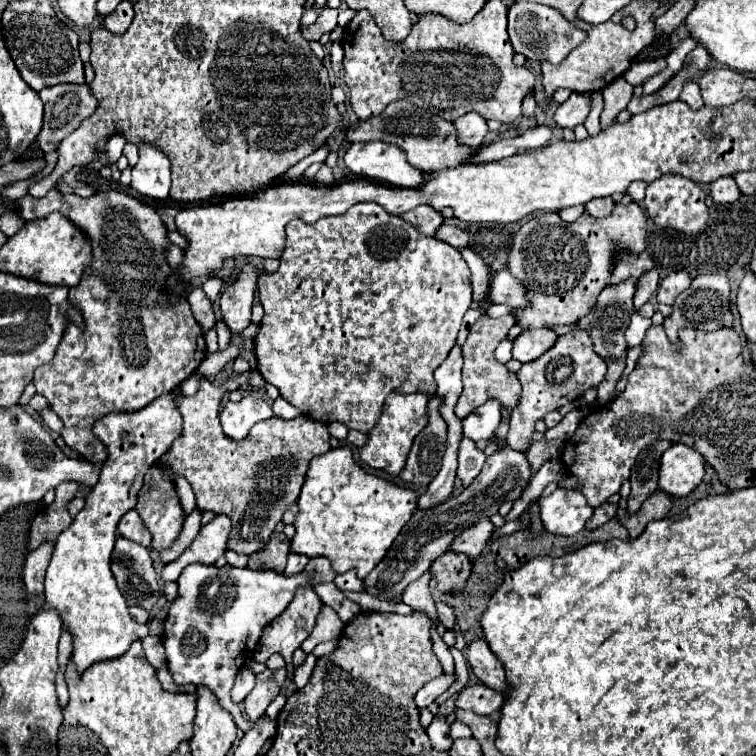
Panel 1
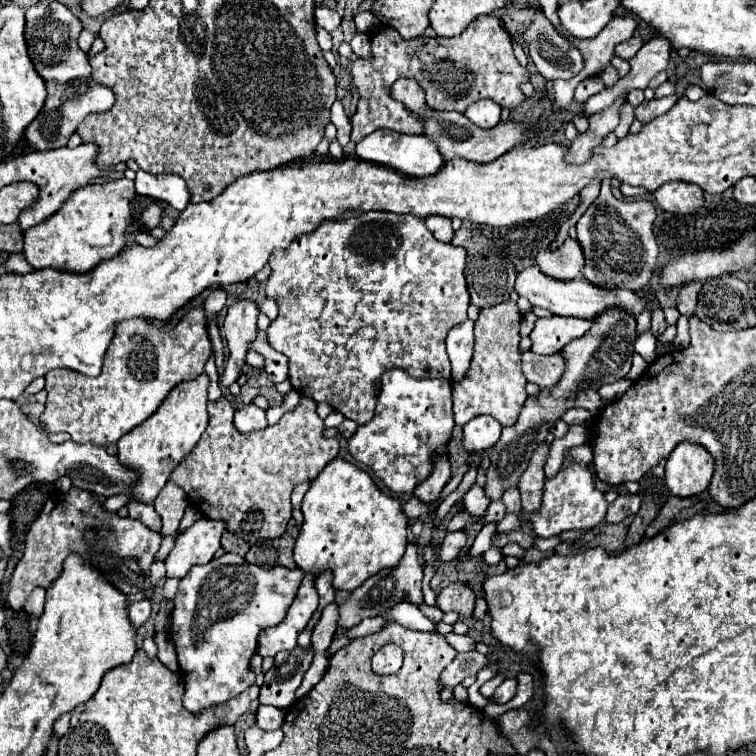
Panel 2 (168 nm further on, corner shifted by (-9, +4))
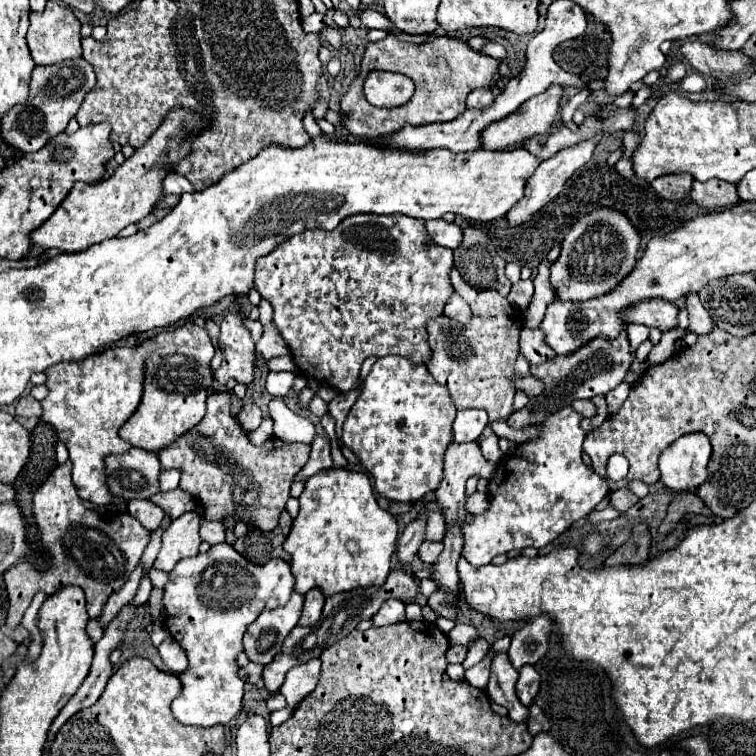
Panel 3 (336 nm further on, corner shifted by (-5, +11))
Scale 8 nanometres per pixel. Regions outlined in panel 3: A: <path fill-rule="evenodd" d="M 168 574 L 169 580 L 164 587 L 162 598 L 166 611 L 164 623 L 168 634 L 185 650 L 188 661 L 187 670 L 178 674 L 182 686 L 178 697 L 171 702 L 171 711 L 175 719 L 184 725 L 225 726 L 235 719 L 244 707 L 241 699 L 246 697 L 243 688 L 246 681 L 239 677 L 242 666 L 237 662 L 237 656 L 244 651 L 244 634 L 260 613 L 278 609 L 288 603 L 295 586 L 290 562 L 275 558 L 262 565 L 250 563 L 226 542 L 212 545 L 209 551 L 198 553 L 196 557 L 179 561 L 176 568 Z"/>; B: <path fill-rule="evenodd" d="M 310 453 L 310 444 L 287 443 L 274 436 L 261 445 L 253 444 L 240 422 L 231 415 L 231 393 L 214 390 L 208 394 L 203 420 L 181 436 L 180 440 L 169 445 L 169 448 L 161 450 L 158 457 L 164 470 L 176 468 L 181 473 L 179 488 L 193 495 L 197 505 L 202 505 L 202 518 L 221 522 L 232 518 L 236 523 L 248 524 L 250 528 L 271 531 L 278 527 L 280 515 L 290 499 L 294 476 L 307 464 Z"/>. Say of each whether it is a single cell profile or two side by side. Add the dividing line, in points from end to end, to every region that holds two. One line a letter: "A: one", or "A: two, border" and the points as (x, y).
A: one
B: one

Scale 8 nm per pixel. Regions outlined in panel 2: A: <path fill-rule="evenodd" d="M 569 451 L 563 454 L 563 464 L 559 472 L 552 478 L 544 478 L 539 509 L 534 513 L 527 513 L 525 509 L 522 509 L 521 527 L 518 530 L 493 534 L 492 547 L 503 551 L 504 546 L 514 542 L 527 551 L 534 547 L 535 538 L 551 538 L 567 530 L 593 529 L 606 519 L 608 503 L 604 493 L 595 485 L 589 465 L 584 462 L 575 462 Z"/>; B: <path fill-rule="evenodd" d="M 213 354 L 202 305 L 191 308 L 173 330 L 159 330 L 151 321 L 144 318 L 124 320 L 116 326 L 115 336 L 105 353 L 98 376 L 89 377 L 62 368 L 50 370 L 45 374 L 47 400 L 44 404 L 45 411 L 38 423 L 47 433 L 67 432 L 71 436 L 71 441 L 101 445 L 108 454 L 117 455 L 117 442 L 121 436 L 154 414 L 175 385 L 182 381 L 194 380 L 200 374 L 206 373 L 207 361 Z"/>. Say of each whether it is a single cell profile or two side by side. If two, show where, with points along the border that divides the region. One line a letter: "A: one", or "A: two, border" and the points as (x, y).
A: one
B: one

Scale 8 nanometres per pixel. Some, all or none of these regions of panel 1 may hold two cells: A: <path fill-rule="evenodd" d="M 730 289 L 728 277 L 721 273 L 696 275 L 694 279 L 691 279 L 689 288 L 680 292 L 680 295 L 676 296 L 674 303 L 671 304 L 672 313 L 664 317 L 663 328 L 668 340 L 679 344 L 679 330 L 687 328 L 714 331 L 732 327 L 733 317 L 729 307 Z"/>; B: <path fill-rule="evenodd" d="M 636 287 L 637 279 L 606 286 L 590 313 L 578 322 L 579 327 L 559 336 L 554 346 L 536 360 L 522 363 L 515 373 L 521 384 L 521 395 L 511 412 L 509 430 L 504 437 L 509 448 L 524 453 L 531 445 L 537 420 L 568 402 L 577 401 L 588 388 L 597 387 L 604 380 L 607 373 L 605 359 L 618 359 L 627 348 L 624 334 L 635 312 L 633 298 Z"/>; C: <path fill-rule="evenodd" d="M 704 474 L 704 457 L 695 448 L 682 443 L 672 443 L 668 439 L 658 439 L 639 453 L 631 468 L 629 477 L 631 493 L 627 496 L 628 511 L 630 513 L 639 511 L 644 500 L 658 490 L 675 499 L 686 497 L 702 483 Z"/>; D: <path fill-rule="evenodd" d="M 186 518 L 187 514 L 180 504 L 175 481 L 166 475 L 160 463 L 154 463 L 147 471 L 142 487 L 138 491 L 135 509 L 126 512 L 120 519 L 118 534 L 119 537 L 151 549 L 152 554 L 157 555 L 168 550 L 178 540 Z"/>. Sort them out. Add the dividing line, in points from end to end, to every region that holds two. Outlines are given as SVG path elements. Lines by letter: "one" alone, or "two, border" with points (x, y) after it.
A: one
B: two, border (578, 327), (588, 332), (591, 337), (592, 348), (604, 359)
C: two, border (672, 443), (661, 454), (659, 459), (657, 481), (659, 489)
D: two, border (135, 508), (143, 526), (151, 536), (151, 548)

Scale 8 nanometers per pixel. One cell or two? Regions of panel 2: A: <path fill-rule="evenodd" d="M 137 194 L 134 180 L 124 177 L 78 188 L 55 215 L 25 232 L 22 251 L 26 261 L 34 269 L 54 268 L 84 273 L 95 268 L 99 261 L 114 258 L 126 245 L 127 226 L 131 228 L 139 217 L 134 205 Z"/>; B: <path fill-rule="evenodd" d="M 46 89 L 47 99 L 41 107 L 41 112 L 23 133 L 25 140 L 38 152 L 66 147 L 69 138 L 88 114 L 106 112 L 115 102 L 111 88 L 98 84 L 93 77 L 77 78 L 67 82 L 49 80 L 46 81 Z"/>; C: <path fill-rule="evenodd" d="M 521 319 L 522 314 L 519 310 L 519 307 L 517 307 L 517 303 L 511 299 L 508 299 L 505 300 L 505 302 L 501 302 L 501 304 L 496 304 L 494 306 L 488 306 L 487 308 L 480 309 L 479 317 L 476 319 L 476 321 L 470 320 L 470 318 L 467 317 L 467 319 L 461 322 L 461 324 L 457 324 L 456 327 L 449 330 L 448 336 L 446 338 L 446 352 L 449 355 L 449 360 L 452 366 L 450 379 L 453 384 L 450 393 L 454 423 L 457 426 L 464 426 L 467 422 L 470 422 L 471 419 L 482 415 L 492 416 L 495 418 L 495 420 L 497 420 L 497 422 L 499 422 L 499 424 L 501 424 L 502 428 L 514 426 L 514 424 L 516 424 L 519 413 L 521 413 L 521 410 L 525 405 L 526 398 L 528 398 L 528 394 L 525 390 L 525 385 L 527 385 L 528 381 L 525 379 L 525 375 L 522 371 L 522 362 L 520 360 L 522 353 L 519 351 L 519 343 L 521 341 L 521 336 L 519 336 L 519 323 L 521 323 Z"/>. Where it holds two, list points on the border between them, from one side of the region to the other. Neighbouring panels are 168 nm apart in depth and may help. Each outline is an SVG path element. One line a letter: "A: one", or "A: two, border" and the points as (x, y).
A: one
B: one
C: two, border (475, 321), (473, 324), (473, 350), (468, 368), (459, 380), (453, 382)

